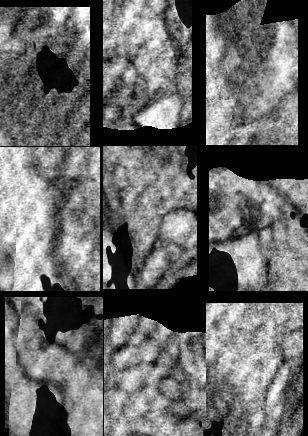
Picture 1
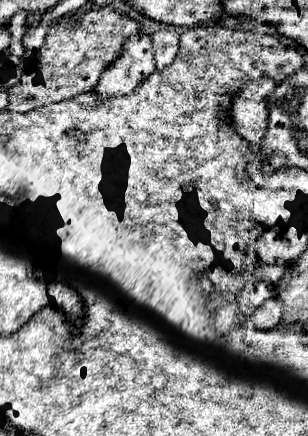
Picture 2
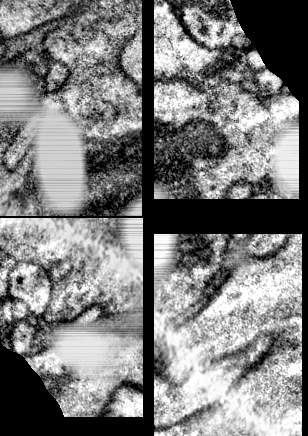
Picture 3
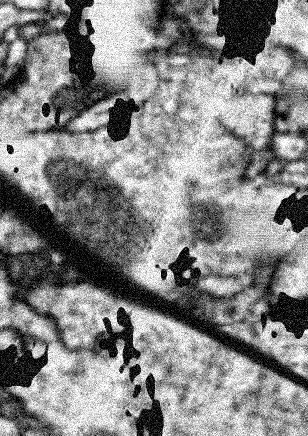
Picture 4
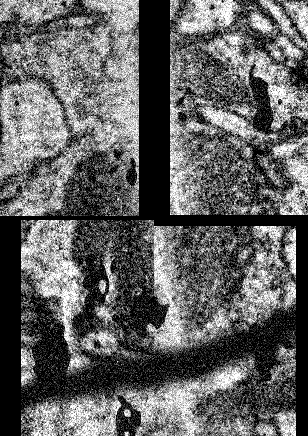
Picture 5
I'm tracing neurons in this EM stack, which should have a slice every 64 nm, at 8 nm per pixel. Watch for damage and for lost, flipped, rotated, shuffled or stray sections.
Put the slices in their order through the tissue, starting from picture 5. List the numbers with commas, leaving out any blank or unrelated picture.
5, 3, 1, 4, 2

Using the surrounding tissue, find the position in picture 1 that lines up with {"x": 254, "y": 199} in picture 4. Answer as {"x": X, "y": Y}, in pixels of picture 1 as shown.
{"x": 158, "y": 411}

